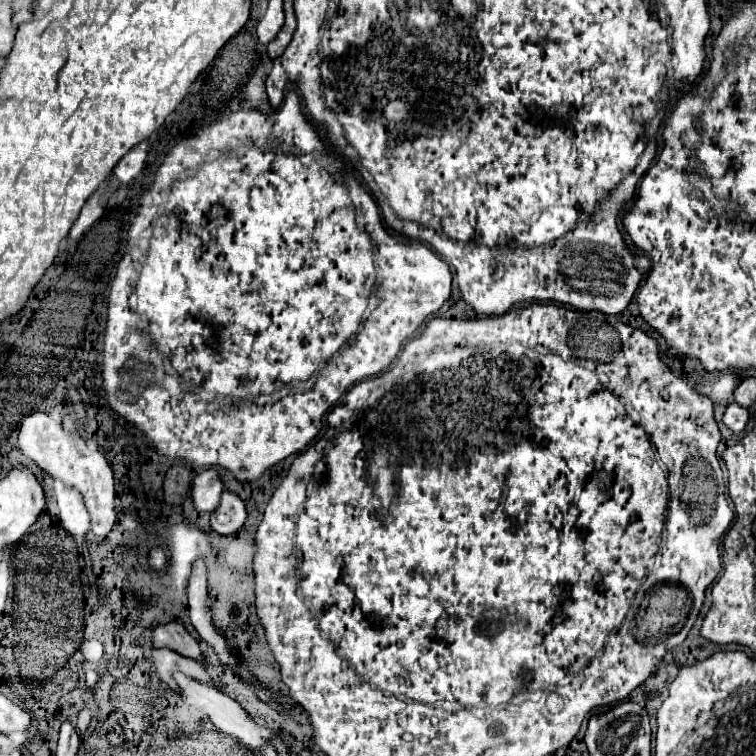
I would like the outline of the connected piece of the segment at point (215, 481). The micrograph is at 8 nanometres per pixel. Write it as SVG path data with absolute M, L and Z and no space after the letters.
M206 469L200 475L192 479L190 485L190 499L194 503L194 509L200 513L214 511L216 503L220 503L220 495L224 491L224 485L214 469Z

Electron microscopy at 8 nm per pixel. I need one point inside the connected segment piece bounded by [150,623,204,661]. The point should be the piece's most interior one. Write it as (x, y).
(173, 635)

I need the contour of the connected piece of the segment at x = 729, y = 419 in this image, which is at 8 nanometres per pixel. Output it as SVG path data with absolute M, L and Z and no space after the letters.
M730 403L722 415L722 423L732 431L732 433L742 433L746 423L748 423L748 411L740 407L738 403Z

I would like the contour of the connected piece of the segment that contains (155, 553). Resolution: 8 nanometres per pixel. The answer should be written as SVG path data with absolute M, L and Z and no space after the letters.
M154 547L150 551L150 557L148 557L148 563L154 567L154 569L162 569L166 565L166 553L162 547Z

